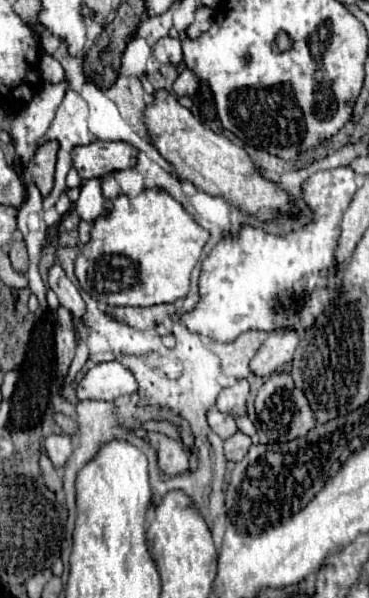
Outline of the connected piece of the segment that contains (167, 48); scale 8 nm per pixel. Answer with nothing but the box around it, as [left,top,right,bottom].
[152,37,182,65]

